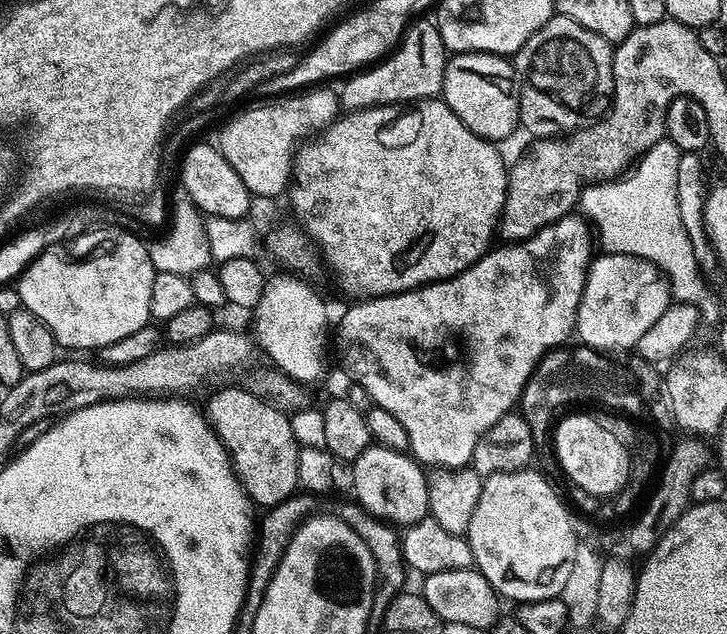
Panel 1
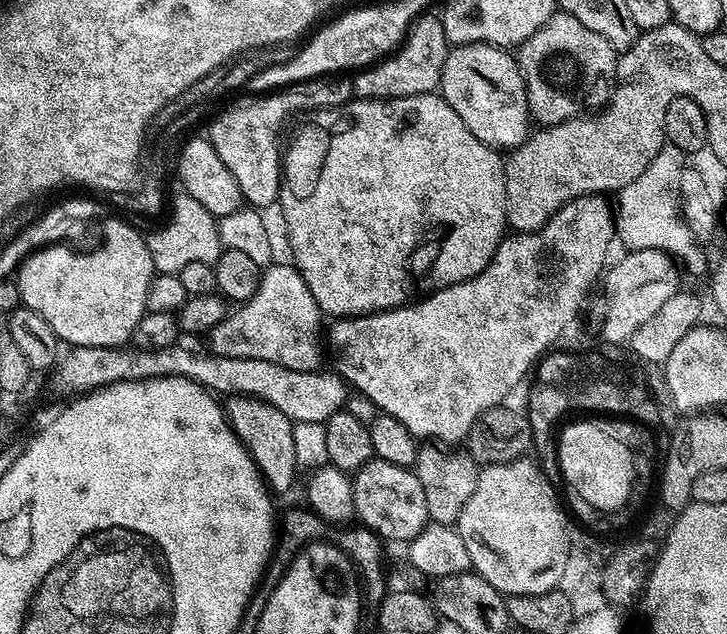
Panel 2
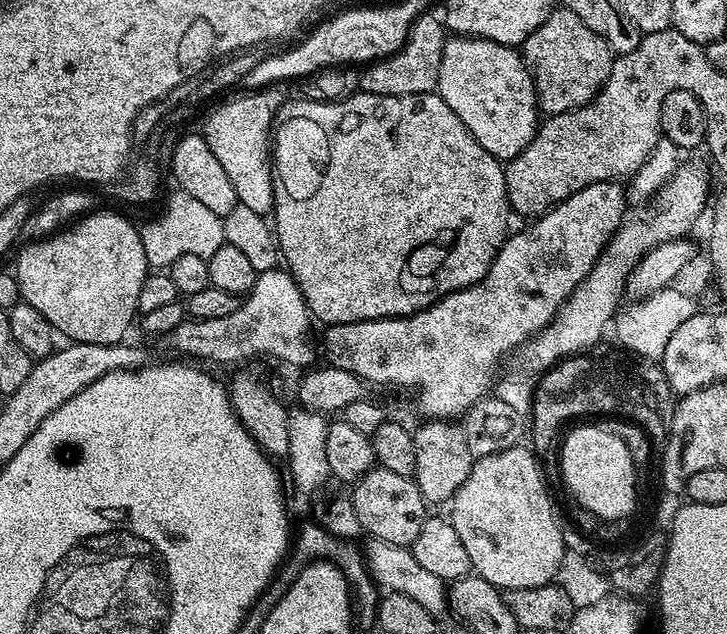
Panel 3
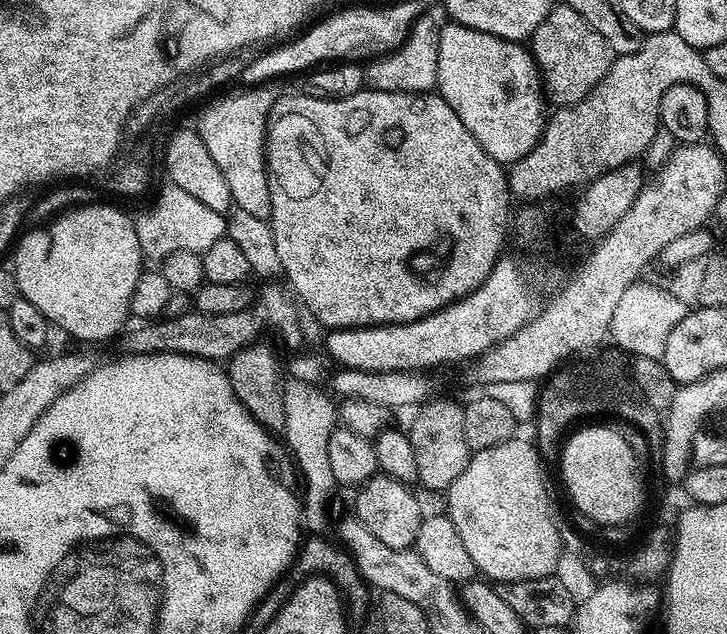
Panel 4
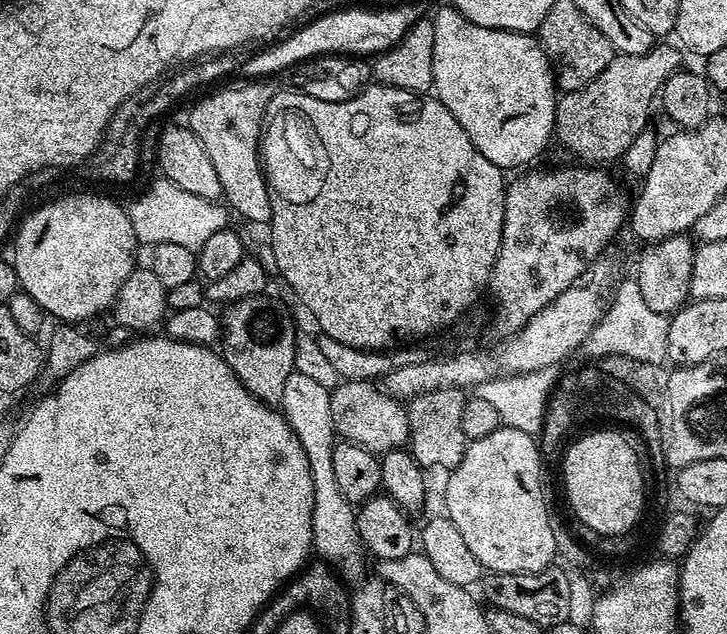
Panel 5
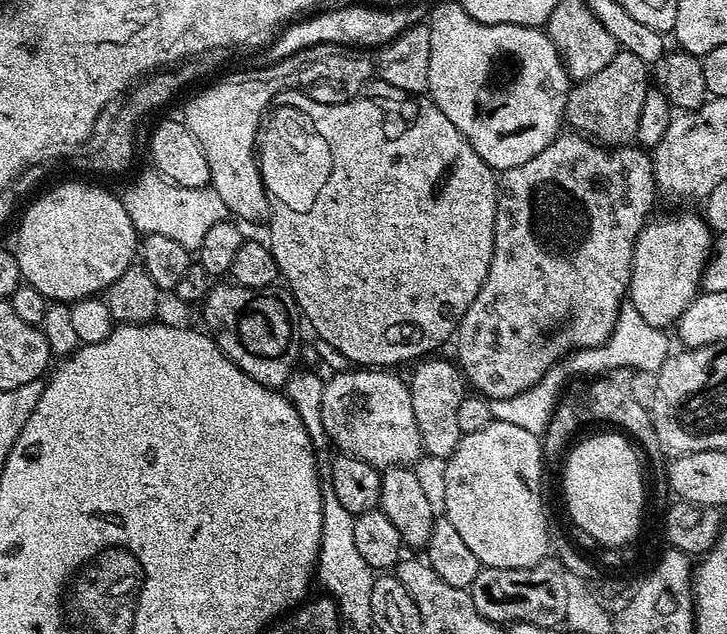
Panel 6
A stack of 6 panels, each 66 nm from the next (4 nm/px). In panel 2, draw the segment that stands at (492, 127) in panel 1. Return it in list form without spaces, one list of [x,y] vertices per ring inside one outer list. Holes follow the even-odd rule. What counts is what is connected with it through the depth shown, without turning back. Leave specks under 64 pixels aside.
[[[457,44],[451,49],[440,75],[439,95],[452,107],[454,114],[466,122],[466,130],[490,148],[511,150],[524,143],[530,135],[530,117],[526,86],[520,73],[517,57],[511,51],[496,48],[493,44]]]

